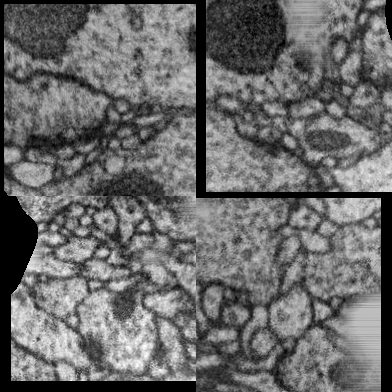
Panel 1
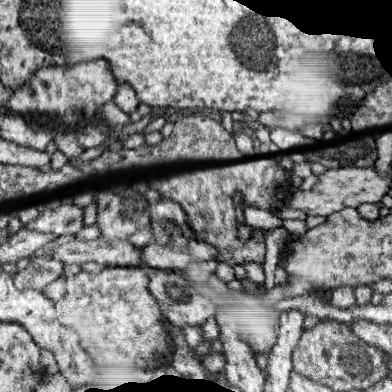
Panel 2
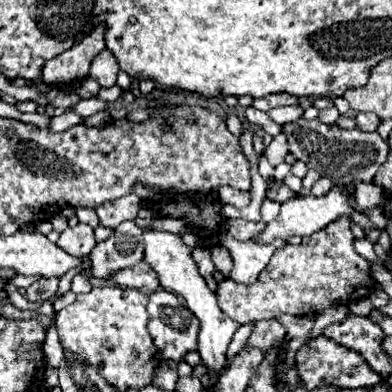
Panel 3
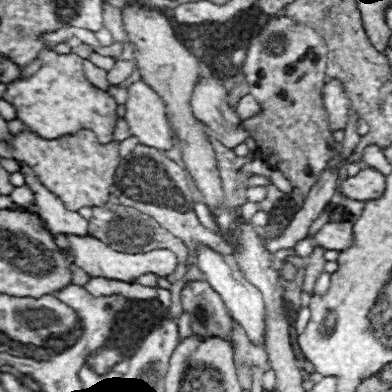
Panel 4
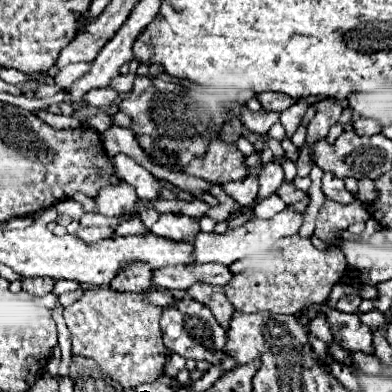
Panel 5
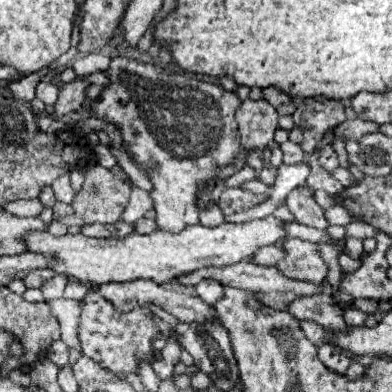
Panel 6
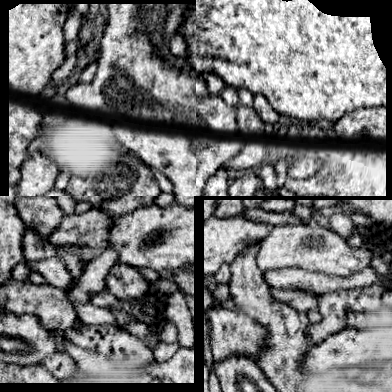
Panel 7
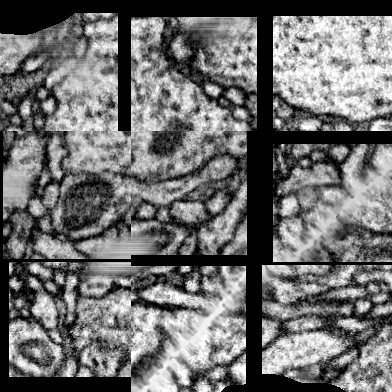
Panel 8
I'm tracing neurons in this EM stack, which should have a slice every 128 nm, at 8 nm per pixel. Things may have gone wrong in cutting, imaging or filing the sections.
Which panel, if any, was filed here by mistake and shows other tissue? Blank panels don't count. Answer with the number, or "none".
4

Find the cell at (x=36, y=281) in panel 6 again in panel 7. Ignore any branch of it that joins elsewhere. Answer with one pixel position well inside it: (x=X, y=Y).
(x=35, y=247)

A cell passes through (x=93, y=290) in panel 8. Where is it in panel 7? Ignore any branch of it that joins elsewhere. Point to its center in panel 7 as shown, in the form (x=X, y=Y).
(x=126, y=282)

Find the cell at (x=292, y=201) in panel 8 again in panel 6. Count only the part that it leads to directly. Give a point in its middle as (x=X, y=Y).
(x=292, y=153)

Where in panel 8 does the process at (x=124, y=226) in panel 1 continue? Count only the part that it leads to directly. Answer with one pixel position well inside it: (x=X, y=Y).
(x=88, y=205)

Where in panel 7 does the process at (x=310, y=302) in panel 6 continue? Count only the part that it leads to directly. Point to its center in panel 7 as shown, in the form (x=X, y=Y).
(x=302, y=302)

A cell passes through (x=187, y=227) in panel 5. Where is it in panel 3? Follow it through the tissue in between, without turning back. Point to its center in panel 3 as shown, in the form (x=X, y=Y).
(x=171, y=260)

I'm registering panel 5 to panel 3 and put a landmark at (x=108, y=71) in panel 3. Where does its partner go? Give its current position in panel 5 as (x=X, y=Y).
(x=114, y=73)

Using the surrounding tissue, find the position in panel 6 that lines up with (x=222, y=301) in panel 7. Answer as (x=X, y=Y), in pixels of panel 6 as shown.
(x=205, y=300)

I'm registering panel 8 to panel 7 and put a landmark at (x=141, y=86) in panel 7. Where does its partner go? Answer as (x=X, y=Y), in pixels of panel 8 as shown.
(x=135, y=91)

